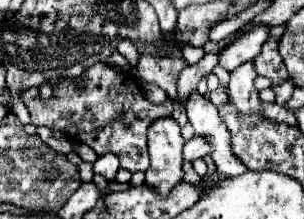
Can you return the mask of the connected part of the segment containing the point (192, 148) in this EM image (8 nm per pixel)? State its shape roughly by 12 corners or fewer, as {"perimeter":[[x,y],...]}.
{"perimeter":[[194,134],[184,146],[184,160],[212,154],[208,138]]}

